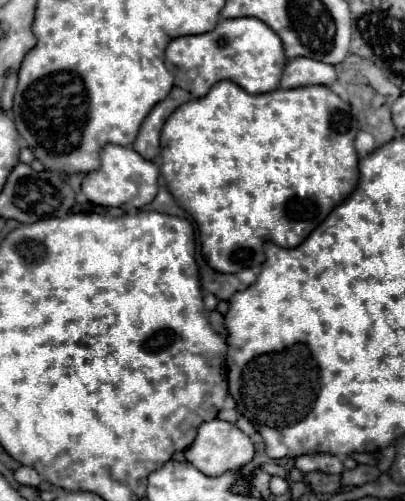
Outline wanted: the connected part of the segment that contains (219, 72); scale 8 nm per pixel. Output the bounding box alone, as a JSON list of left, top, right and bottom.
[164,17,286,97]

